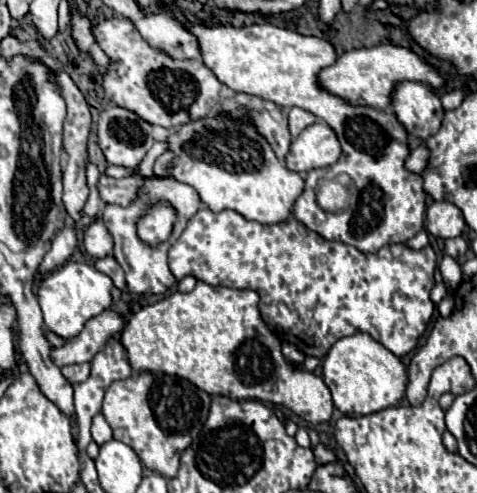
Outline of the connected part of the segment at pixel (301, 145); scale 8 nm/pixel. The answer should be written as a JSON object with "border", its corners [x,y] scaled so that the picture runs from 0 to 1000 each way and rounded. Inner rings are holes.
{"border":[[[660,247],[639,260],[627,280],[610,292],[602,312],[602,341],[614,349],[648,349],[656,341],[681,341],[711,325],[715,292],[706,288],[706,272],[698,272],[694,256],[681,247]]]}

